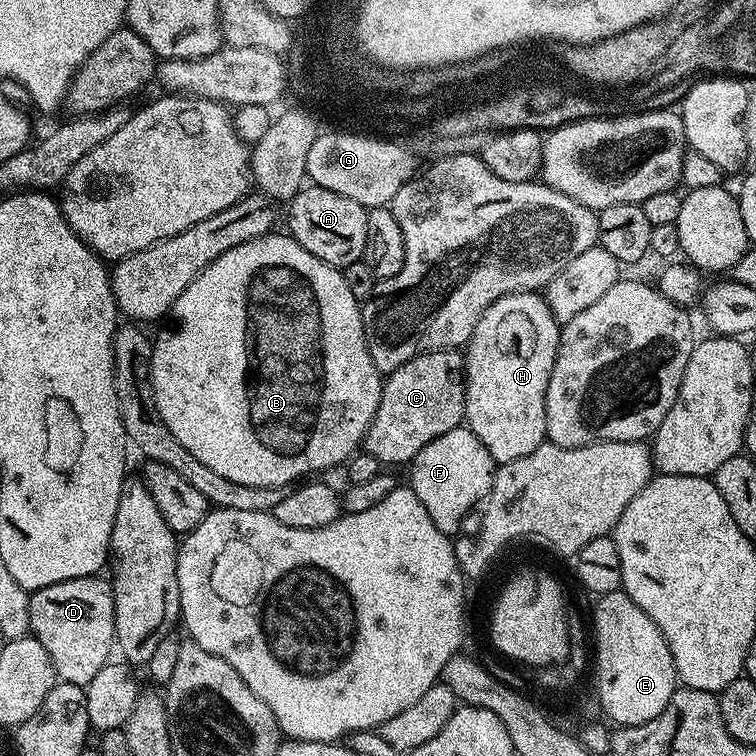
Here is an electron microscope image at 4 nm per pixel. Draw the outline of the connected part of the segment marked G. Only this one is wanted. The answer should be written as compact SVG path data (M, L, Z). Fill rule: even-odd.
M324 132L310 146L307 179L317 188L334 190L346 198L354 198L363 208L391 205L394 194L402 190L407 180L417 175L416 156L396 140L383 140L380 134L354 132Z

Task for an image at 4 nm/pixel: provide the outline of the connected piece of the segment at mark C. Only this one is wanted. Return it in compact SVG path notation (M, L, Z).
M443 348L418 354L387 373L382 380L378 410L364 435L363 451L374 454L384 466L408 466L426 442L434 442L434 438L461 427L466 406L464 357L463 351Z

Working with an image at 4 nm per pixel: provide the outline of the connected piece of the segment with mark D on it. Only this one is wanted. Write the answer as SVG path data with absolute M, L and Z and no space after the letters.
M103 575L83 576L54 586L46 586L31 593L28 597L30 606L31 635L46 648L53 662L57 677L66 684L88 685L91 679L109 663L111 652L114 652L116 631L114 630L114 598L112 585Z

